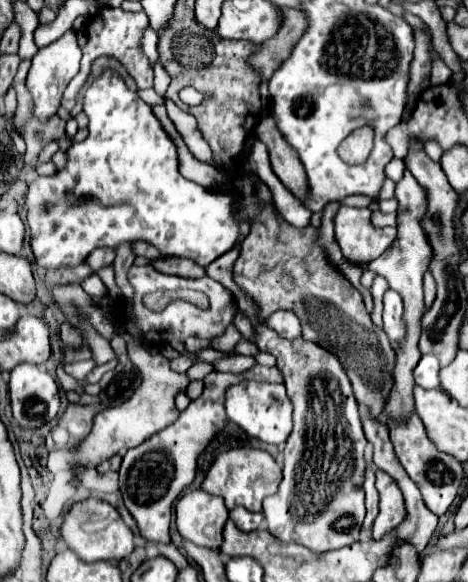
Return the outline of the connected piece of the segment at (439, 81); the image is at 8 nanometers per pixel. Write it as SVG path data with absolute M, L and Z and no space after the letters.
M435 59L433 63L433 71L431 71L431 85L443 85L447 83L447 79L451 79L451 69L441 61L441 59Z

